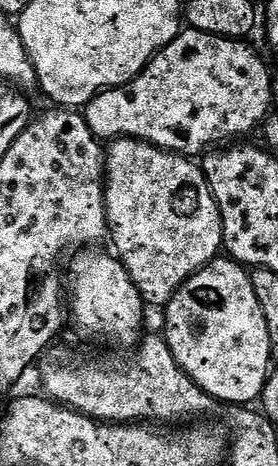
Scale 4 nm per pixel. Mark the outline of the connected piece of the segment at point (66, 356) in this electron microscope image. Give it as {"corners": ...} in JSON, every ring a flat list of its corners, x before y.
{"corners":[[166,337,147,338,139,346,135,359,123,367,119,362,110,362,107,358,82,358,71,350,55,344,48,349,38,363,37,371,43,377,46,397,72,409,80,414,88,414,102,422,116,424,179,424,182,418,199,420,217,406,214,398,202,390,198,384,179,367,173,352,167,347]]}

